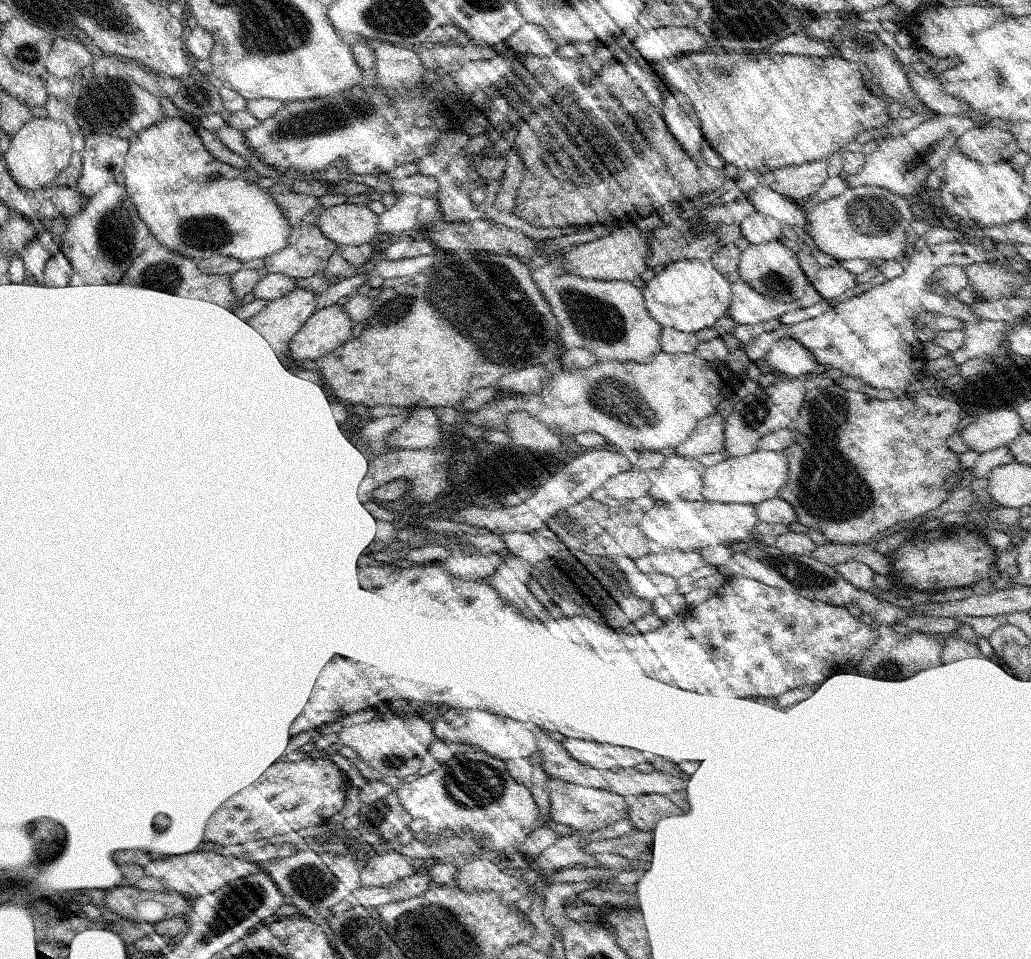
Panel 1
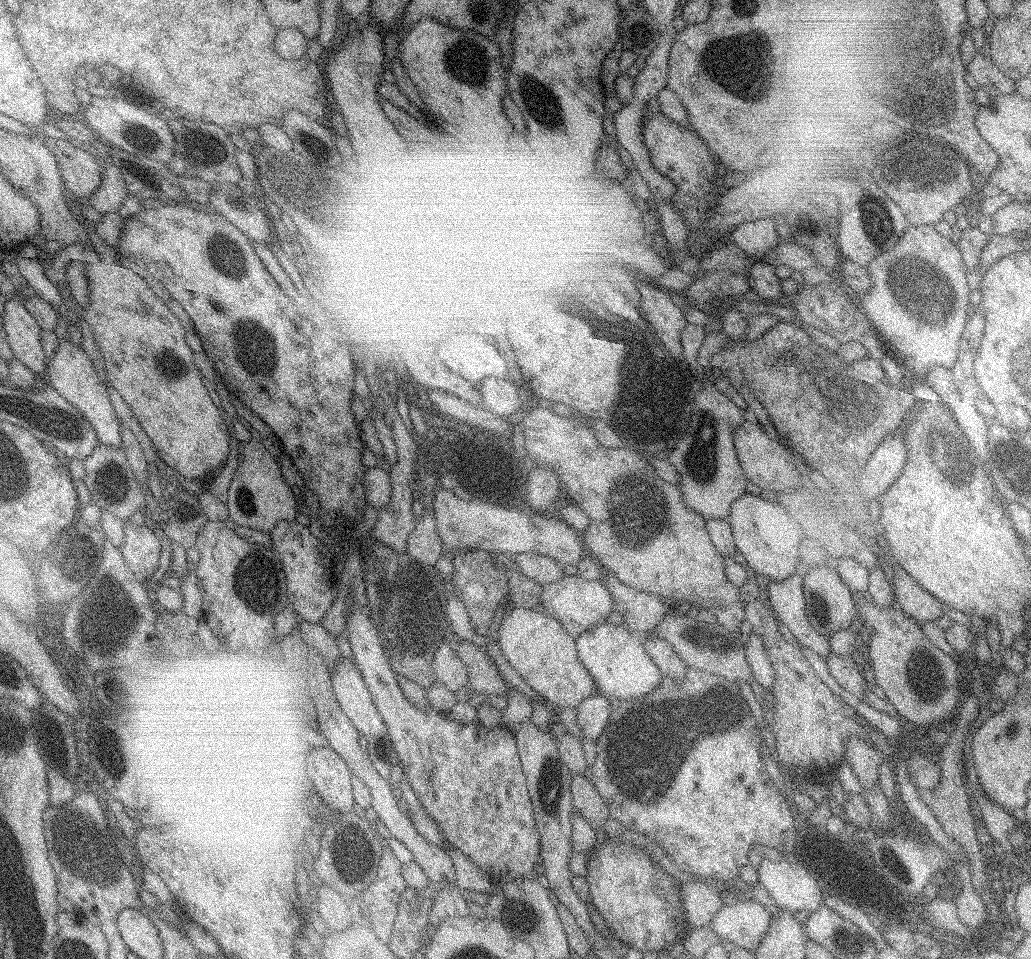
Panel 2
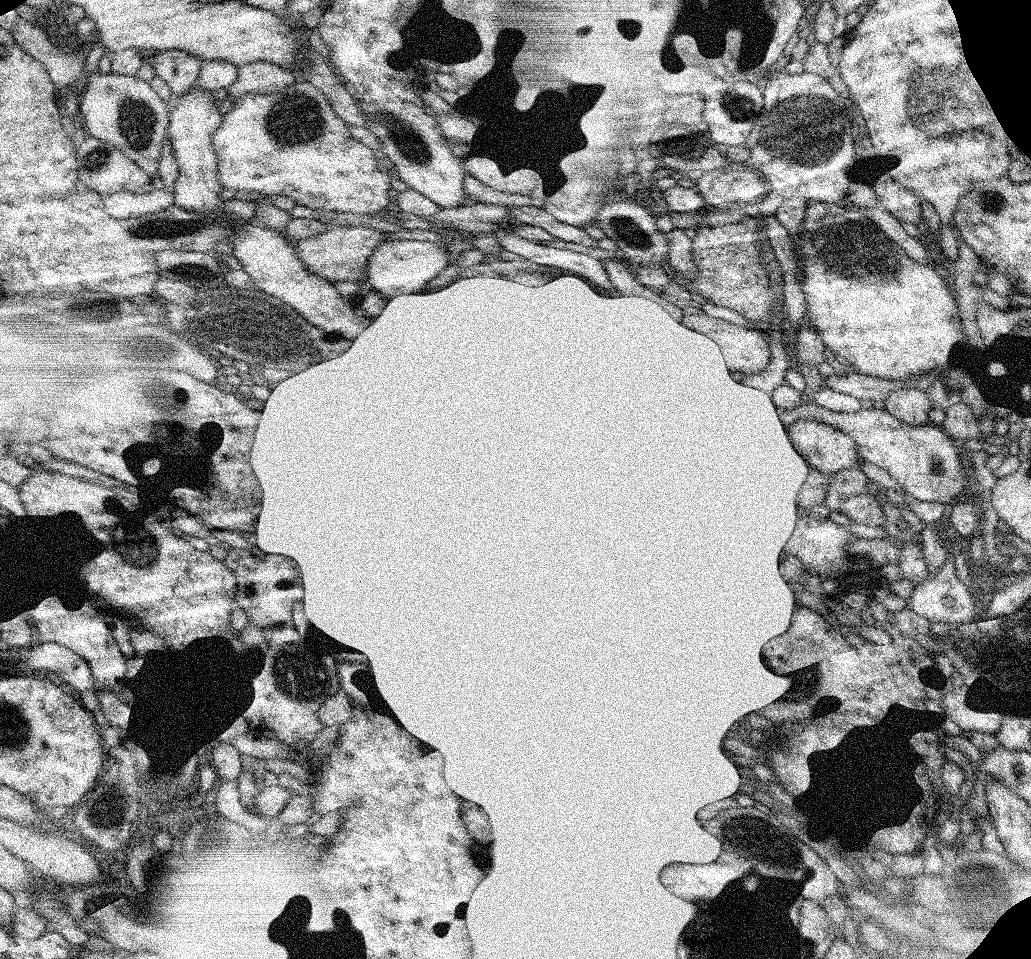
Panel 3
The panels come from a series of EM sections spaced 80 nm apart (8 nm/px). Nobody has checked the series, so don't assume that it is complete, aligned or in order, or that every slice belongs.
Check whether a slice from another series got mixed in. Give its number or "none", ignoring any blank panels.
none

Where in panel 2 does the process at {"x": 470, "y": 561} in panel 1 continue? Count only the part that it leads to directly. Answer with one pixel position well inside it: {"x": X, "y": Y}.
{"x": 378, "y": 482}

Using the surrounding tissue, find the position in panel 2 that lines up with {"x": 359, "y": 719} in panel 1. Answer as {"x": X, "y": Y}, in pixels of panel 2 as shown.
{"x": 273, "y": 456}

